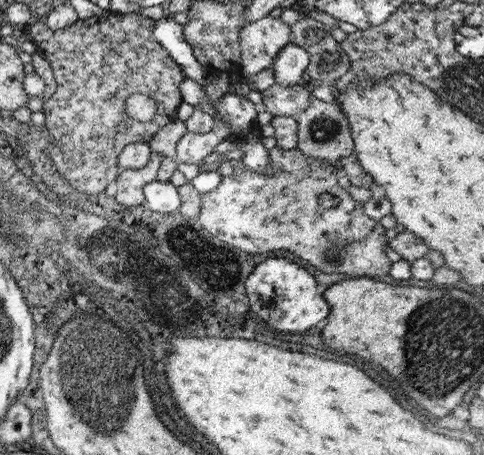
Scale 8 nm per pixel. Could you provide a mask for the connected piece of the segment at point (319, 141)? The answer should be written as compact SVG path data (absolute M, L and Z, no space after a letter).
M309 96L309 105L294 116L296 120L296 149L303 156L334 163L354 152L350 126L337 103L325 103Z

